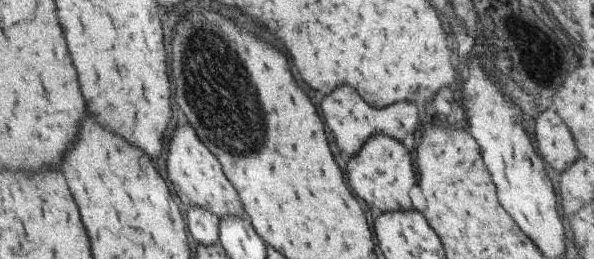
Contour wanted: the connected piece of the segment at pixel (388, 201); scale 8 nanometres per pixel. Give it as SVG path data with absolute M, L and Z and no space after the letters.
M378 132L365 142L355 158L349 160L347 178L353 192L376 208L376 213L409 210L413 206L409 192L415 186L415 172L409 150L413 150L411 143L395 140Z

